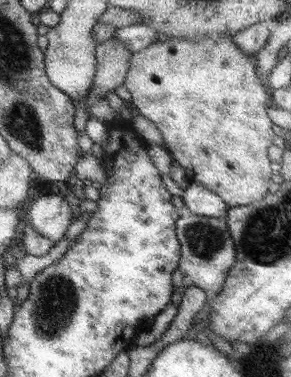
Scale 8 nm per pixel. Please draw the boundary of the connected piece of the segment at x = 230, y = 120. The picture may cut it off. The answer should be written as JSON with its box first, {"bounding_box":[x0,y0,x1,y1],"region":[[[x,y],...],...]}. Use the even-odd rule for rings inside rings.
{"bounding_box":[123,35,274,208],"region":[[[214,35],[202,40],[161,39],[158,43],[147,44],[130,58],[130,71],[123,83],[131,96],[129,102],[160,131],[166,146],[164,150],[184,169],[189,182],[203,184],[222,198],[227,208],[263,200],[270,184],[267,148],[272,145],[274,134],[270,128],[272,122],[264,112],[269,94],[255,75],[255,57],[244,57],[239,46],[228,37]],[[210,60],[214,60],[214,72],[218,74],[216,84],[210,84]]]}

